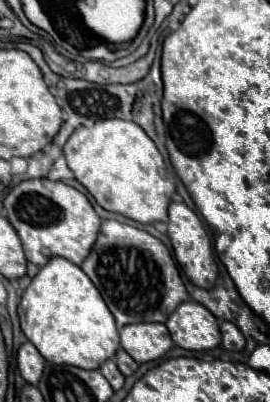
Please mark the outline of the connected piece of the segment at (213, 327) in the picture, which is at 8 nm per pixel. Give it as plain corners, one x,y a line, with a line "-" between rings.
197,301
181,303
167,319
171,339
189,351
213,349
221,343
221,331
213,313

